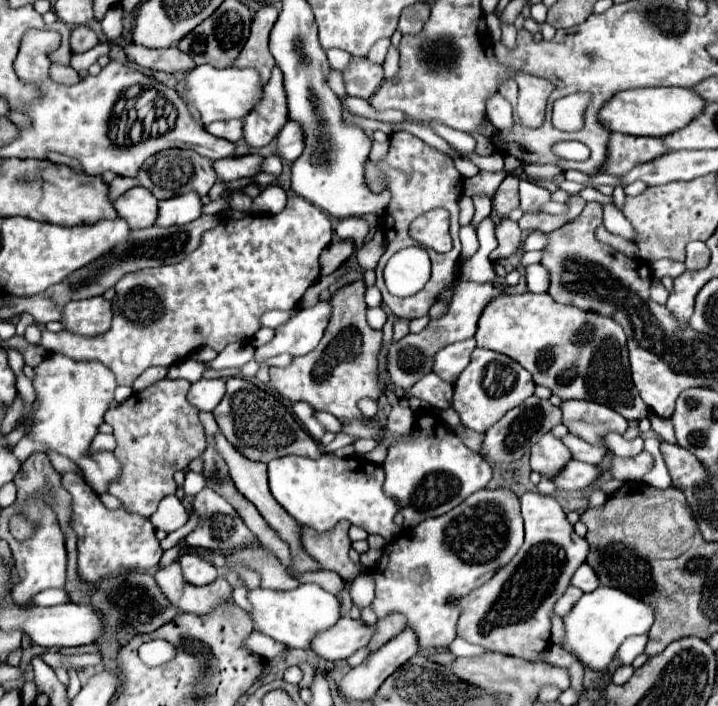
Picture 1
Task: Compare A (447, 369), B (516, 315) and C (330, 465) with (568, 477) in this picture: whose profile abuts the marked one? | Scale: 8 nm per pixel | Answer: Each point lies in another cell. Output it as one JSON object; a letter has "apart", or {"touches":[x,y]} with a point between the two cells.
{"A":"apart","B":"apart","C":"apart"}

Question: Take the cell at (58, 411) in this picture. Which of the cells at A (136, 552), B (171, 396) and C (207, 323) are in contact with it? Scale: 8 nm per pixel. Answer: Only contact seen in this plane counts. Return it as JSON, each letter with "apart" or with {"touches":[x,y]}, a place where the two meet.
{"A":{"touches":[89,486]},"B":{"touches":[119,472]},"C":{"touches":[88,360]}}

